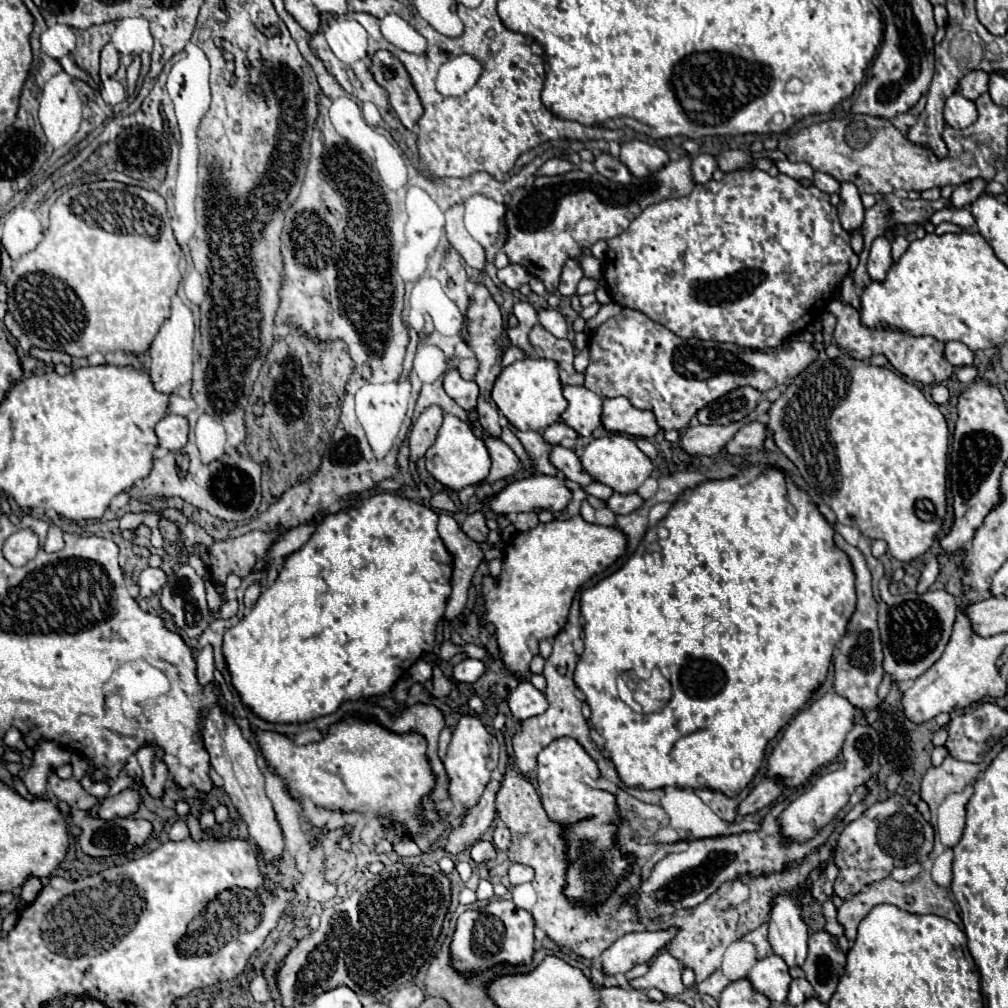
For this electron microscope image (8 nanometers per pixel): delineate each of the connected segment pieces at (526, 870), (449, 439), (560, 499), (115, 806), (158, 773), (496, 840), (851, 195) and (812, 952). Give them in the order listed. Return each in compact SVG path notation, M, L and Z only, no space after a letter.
M511 864L509 868L509 882L515 886L515 884L523 884L523 882L531 882L533 880L533 868L531 866L525 866L525 864Z
M451 414L445 416L439 436L435 444L427 450L425 460L427 460L427 470L435 476L435 480L439 480L447 490L455 490L455 492L485 480L491 468L491 458L489 458L485 442L471 432L471 426L467 422Z
M535 474L531 478L515 480L499 496L489 500L497 514L519 514L537 510L563 510L571 502L571 490L557 476Z
M123 790L117 796L107 796L99 810L97 816L101 820L113 820L113 818L123 818L123 816L131 816L137 812L139 806L139 794L135 790Z
M143 746L137 752L139 766L143 768L143 786L147 788L147 792L153 798L163 796L165 784L167 784L167 778L169 778L167 766L163 764L161 756L163 756L163 752L159 748L155 748L155 746Z
M495 828L493 832L493 844L497 850L507 850L511 842L511 832L507 828Z
M843 182L841 184L841 202L839 202L839 222L847 232L859 230L863 224L863 204L859 198L859 190L855 188L855 184Z
M827 932L811 934L809 954L801 968L805 972L805 978L813 986L817 998L827 1004L845 970L845 954L839 950L835 936Z

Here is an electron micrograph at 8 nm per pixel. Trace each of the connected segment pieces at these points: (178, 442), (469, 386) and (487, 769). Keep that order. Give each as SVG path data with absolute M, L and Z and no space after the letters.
M167 414L155 426L159 446L167 450L181 450L187 444L187 432L189 432L187 420L183 416L173 416L173 414Z
M451 368L445 376L445 392L467 412L477 408L477 398L479 398L479 386L475 382L467 382L459 376L457 368Z
M473 714L461 716L461 720L453 730L453 738L447 746L447 756L443 762L449 774L449 794L455 804L453 808L455 814L461 814L463 804L467 804L469 808L477 804L487 782L491 780L491 772L497 768L497 758L499 758L499 742L493 734L489 734L479 716Z

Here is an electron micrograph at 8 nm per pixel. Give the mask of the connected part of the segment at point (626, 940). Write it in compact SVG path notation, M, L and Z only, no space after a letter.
M675 928L661 932L635 932L619 938L613 946L609 946L601 954L601 972L605 976L625 974L635 964L649 962L671 938L675 936Z

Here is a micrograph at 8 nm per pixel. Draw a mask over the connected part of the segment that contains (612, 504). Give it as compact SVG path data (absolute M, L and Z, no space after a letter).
M615 492L609 500L607 500L607 506L615 512L615 514L631 514L633 510L641 508L643 506L643 498L639 498L637 492L633 494L619 494Z

